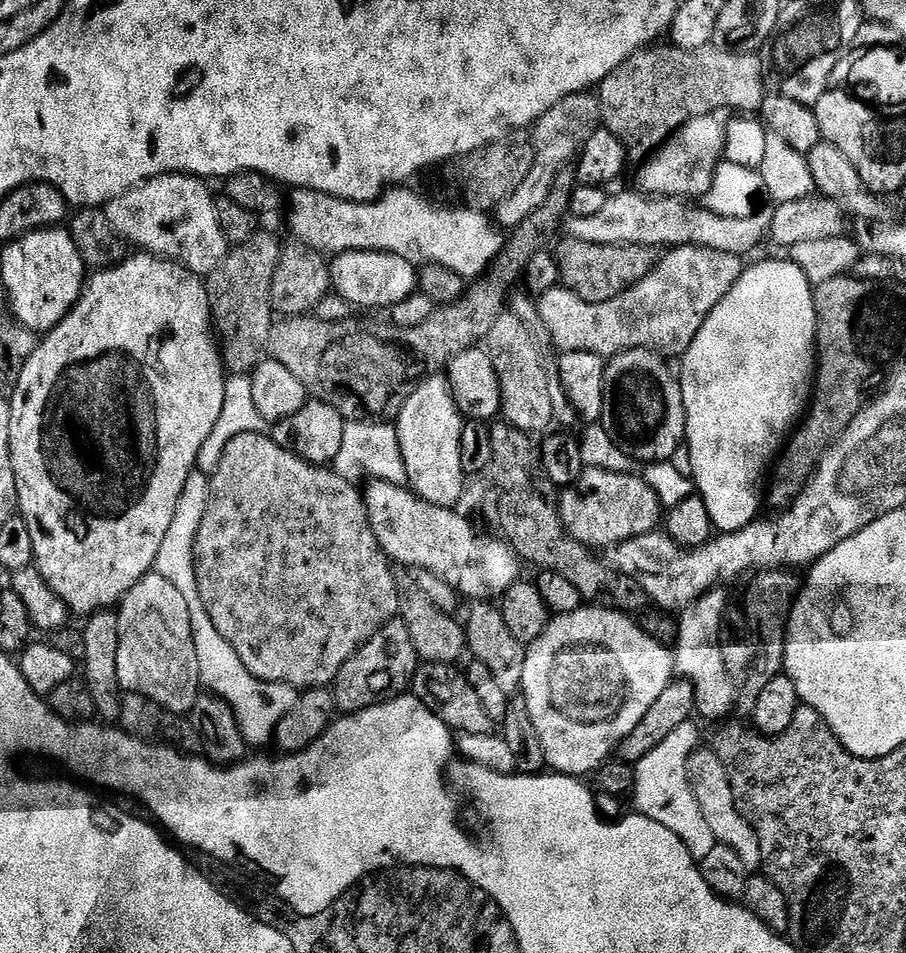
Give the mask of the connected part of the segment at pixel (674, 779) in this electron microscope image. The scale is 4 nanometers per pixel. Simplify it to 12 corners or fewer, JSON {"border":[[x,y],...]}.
{"border":[[689,722],[634,765],[635,811],[698,862],[716,839],[688,781]]}

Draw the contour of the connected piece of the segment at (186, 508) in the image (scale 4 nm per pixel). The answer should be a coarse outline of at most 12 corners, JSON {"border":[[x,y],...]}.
{"border":[[209,475],[187,476],[154,572],[178,586],[190,610],[194,644],[220,650],[198,590],[198,527]]}

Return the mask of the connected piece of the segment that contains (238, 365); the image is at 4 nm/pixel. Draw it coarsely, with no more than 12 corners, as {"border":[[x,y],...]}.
{"border":[[257,231],[207,273],[234,376],[265,359],[281,241]]}

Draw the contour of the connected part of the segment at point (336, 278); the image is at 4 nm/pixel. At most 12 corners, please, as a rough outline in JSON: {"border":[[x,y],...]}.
{"border":[[342,252],[335,295],[391,310],[418,288],[417,265],[393,252]]}

